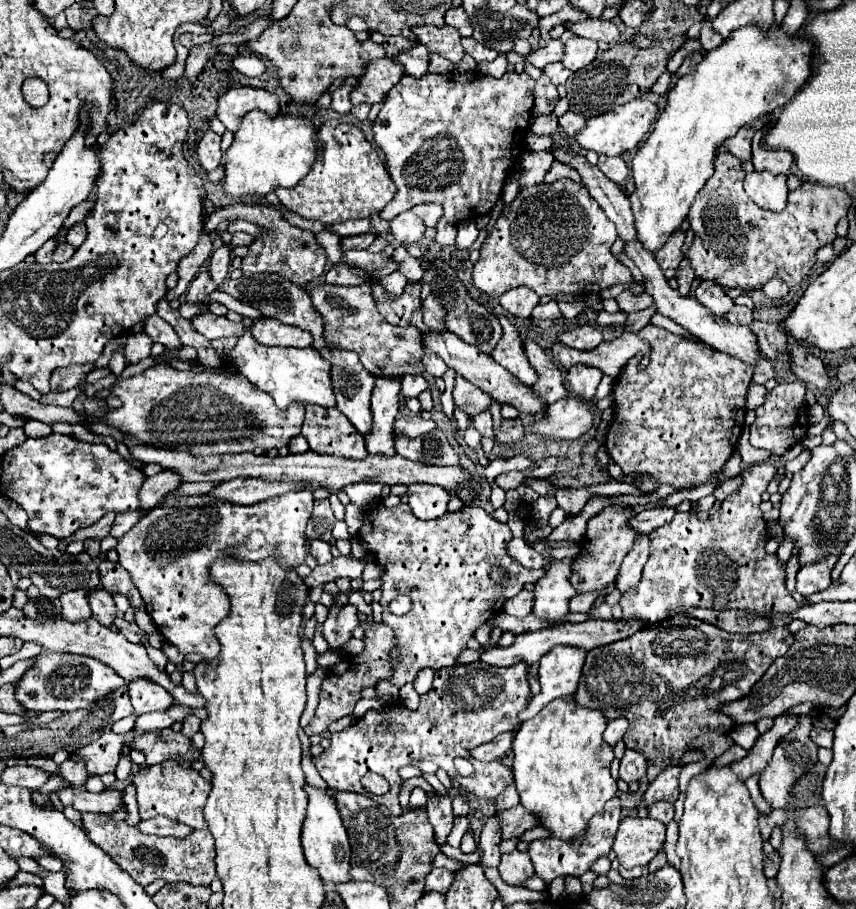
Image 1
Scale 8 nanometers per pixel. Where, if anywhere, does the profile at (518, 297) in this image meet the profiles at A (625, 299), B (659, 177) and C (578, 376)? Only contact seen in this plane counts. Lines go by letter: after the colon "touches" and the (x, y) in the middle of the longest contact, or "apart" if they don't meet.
A: apart
B: apart
C: apart

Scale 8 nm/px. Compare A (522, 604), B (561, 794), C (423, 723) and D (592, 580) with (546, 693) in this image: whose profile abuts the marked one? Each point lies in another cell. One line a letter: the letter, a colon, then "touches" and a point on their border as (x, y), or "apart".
A: apart
B: touches (545, 705)
C: touches (523, 709)
D: apart

